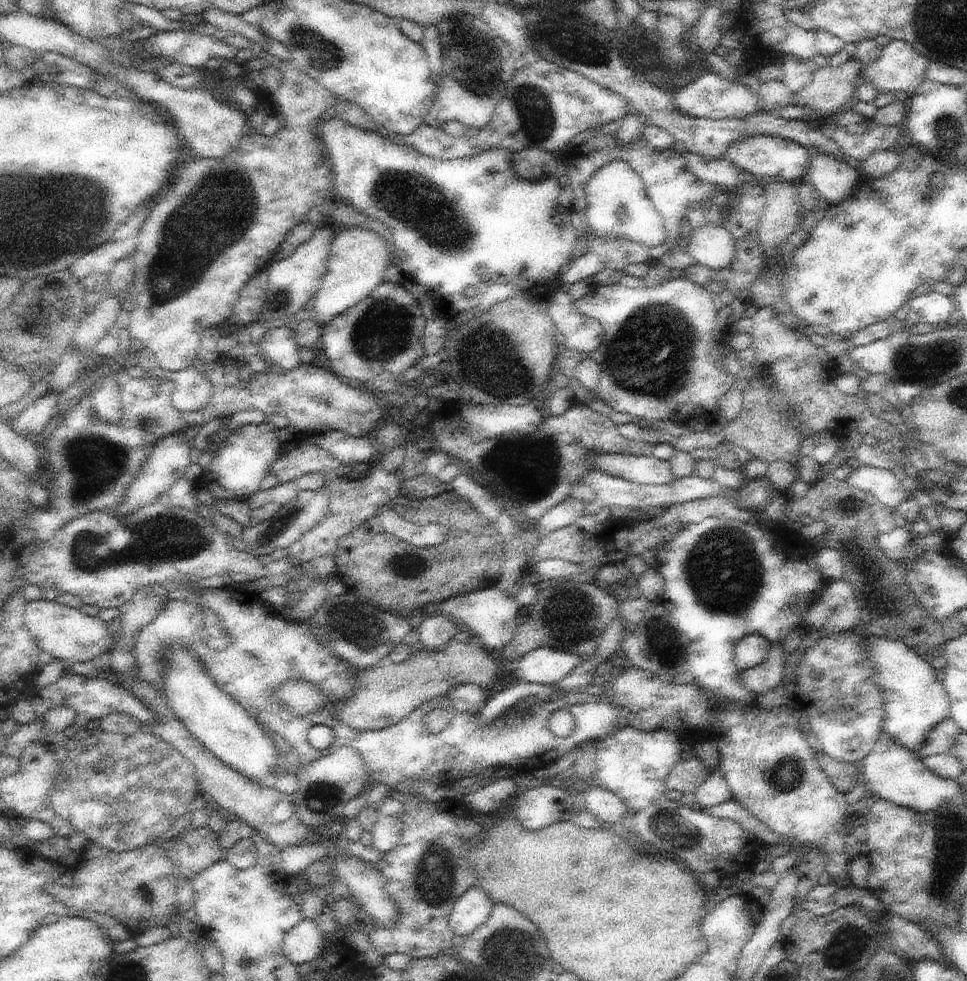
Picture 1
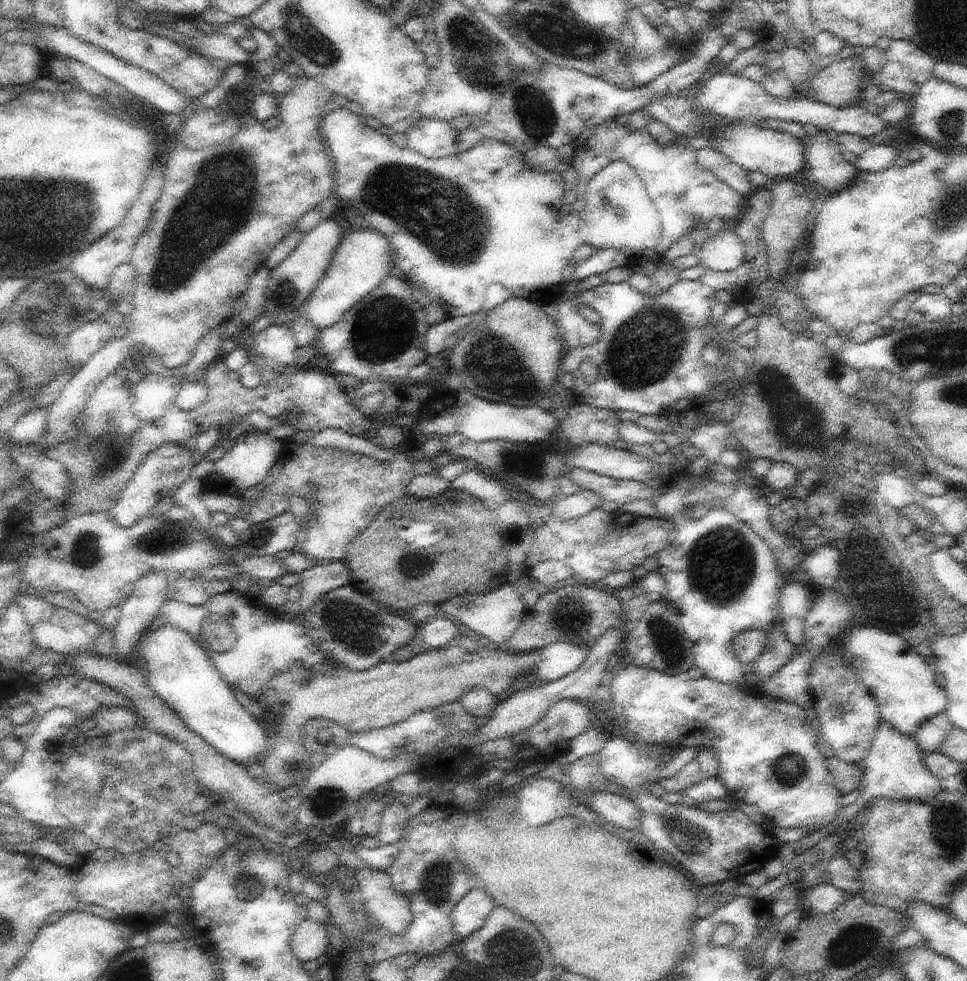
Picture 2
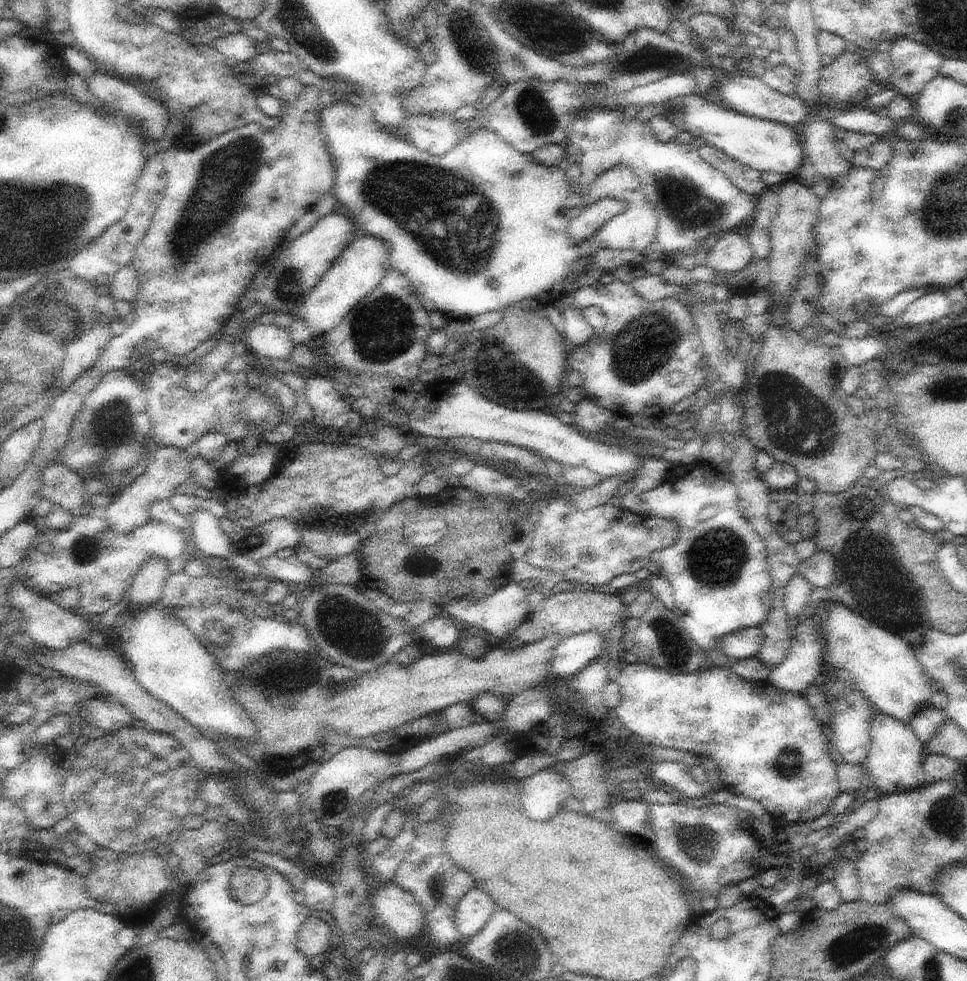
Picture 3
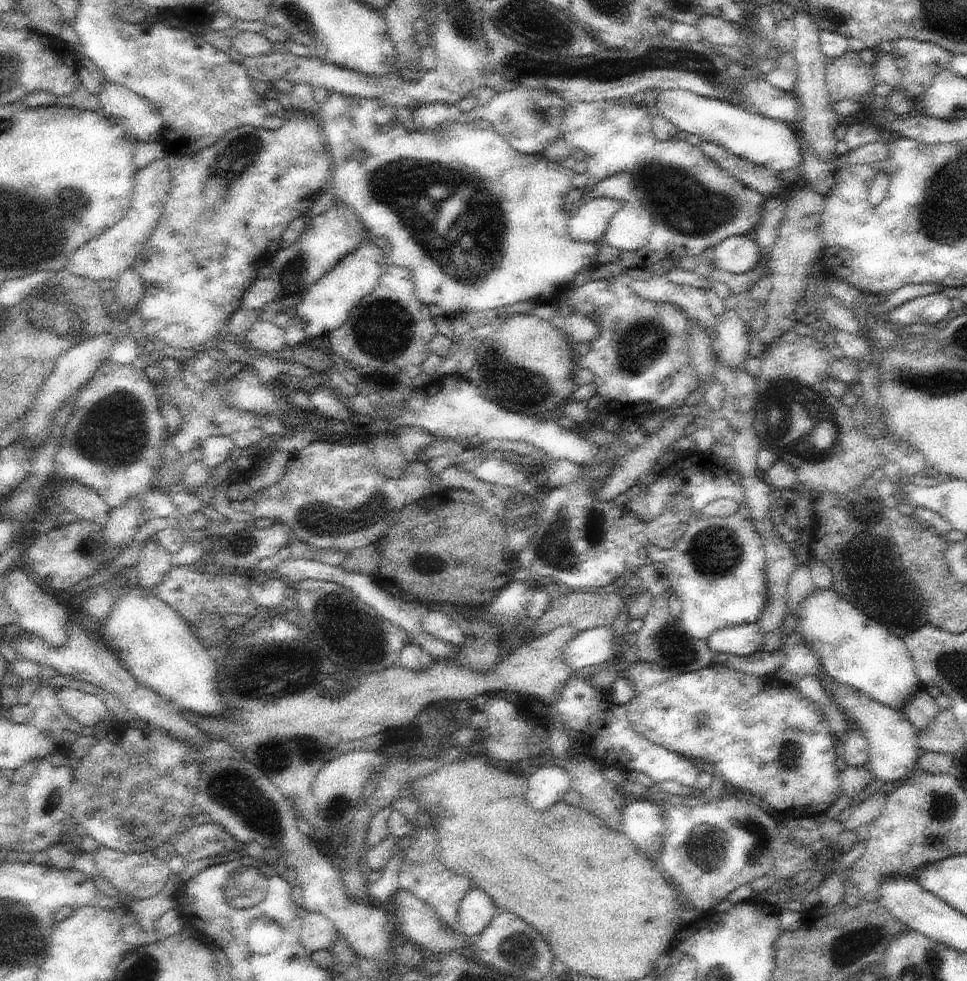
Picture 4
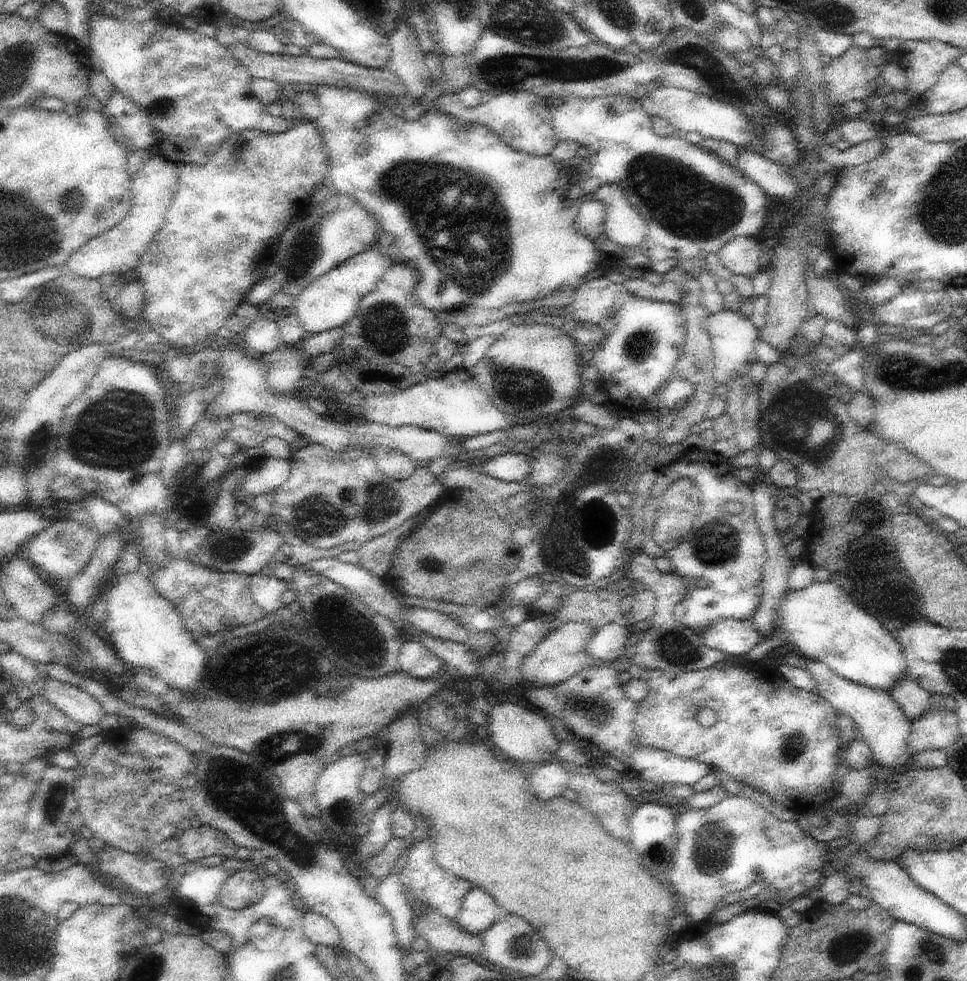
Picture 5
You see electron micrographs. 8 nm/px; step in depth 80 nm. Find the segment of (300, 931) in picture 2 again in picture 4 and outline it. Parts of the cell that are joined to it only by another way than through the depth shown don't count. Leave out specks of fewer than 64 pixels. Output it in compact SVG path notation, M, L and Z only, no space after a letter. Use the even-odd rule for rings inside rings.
M309 911L305 916L300 936L303 945L313 952L333 948L338 933L334 923L329 918L319 912Z

